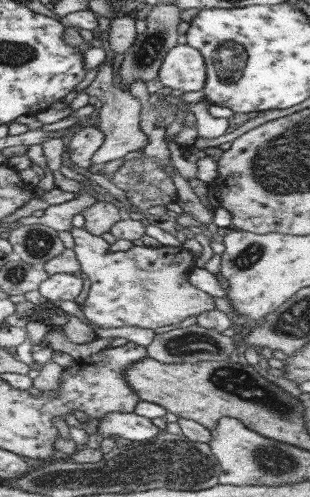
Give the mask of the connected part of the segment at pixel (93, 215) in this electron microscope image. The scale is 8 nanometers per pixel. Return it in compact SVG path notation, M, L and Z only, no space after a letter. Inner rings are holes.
M97 201L83 209L85 229L93 235L101 236L102 233L110 231L115 223L124 218L122 212L123 209L119 204Z

